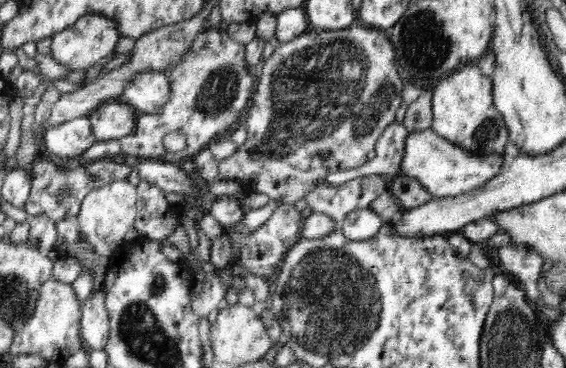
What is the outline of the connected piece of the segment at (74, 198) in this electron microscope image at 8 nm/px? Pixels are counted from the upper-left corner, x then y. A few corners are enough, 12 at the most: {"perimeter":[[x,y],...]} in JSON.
{"perimeter":[[40,152],[28,167],[28,217],[77,217],[89,191],[128,180],[108,159],[58,167]]}

